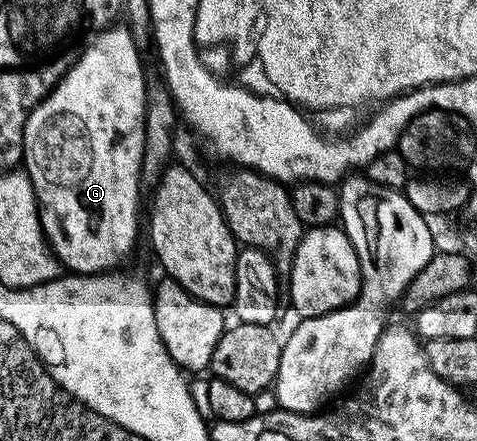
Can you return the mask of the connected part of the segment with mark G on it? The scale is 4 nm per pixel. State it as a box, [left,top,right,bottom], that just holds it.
[22,24,149,274]

